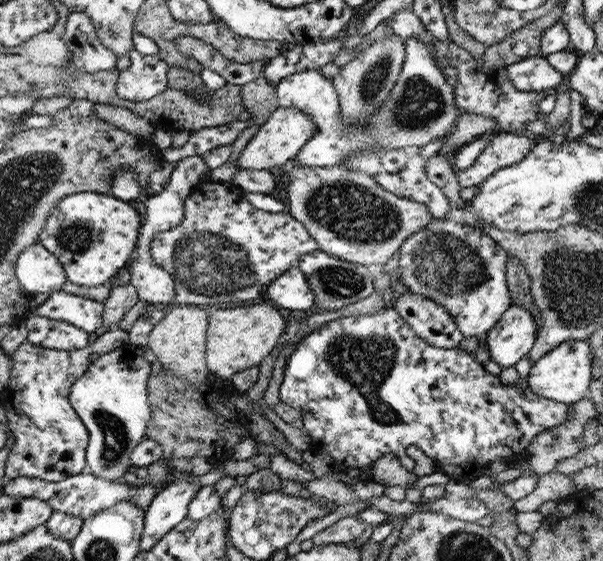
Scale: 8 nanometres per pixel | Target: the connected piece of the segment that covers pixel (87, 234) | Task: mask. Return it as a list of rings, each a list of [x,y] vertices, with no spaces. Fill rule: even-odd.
[[[82,192],[67,195],[47,219],[39,244],[60,260],[68,280],[86,287],[102,285],[129,265],[137,253],[144,221],[130,202],[110,194]]]

